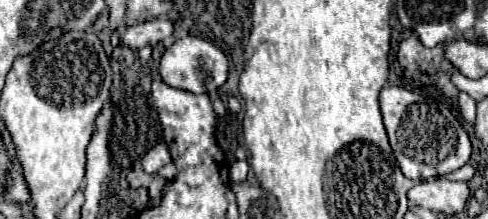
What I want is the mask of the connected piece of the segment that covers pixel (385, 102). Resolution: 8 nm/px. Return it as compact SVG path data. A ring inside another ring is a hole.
M384 86L380 92L384 126L402 174L410 180L428 180L462 168L472 154L472 142L458 118L444 102L436 102L402 86Z

